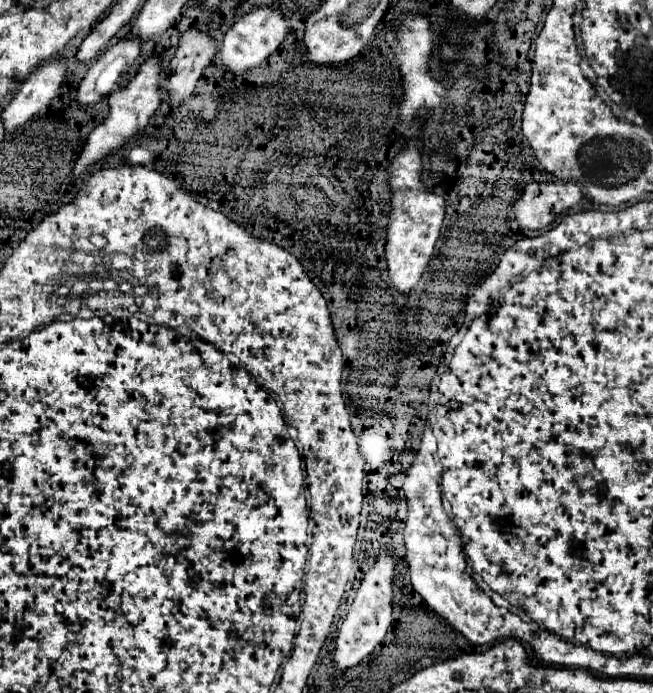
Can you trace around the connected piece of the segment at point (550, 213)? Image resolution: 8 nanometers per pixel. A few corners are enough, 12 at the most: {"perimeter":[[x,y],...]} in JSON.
{"perimeter":[[574,181],[528,183],[514,203],[520,229],[546,229],[580,201]]}

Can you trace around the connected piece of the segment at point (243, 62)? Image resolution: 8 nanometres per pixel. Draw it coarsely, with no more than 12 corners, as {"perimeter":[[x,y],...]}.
{"perimeter":[[258,7],[224,35],[226,71],[266,61],[290,31],[278,9]]}

